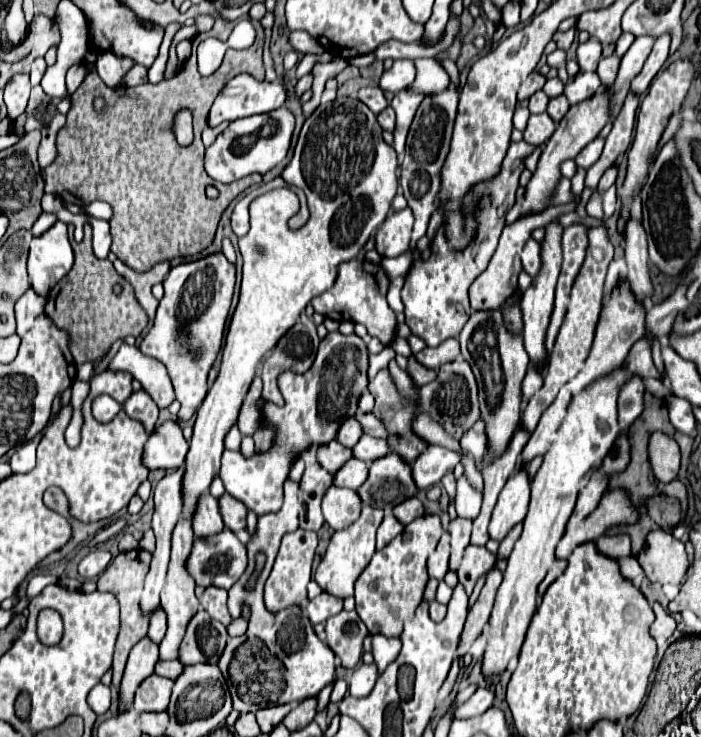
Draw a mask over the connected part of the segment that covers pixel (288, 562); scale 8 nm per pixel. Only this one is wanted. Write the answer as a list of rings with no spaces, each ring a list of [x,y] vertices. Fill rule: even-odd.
[[[296,529],[292,533],[286,533],[282,537],[282,545],[274,563],[274,569],[266,581],[264,587],[264,603],[266,609],[278,613],[282,609],[288,609],[290,605],[304,605],[308,599],[308,583],[312,579],[312,561],[314,561],[314,553],[316,553],[316,545],[318,545],[318,537],[314,531],[304,531],[304,529]]]

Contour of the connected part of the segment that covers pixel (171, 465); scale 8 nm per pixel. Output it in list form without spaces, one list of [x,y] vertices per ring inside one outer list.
[[[166,421],[156,427],[148,437],[144,449],[144,465],[148,469],[178,469],[184,465],[184,457],[188,453],[188,441],[182,435],[182,429],[174,421]]]

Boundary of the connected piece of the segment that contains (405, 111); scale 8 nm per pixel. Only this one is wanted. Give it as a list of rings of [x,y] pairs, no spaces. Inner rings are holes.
[[[402,89],[390,101],[392,109],[396,111],[394,149],[396,149],[396,153],[400,153],[400,157],[404,153],[406,137],[408,137],[408,131],[410,131],[410,121],[414,119],[414,113],[416,113],[418,105],[424,101],[424,97],[428,97],[428,95],[426,93],[420,93],[420,91],[412,91],[412,89]]]

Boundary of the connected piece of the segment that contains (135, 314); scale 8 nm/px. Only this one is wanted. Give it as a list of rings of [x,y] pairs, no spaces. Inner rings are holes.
[[[68,224],[68,235],[74,249],[74,267],[72,271],[50,291],[46,303],[46,315],[54,319],[60,329],[70,331],[72,335],[72,355],[76,365],[86,361],[100,361],[112,347],[114,341],[124,339],[128,335],[138,337],[148,323],[148,317],[140,303],[134,297],[132,285],[118,275],[109,260],[100,260],[92,253],[92,227],[84,225],[84,235],[80,239],[74,237],[74,225]],[[115,284],[123,286],[120,297],[113,292]]]

